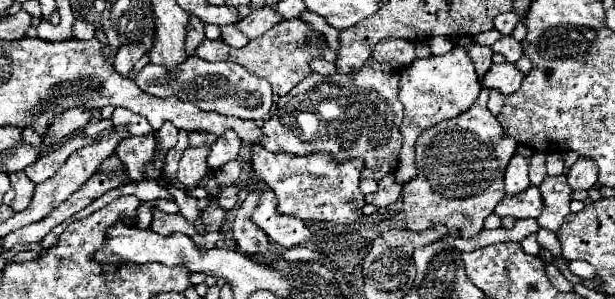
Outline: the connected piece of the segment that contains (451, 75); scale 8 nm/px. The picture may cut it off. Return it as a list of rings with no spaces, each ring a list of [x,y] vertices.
[[[454,46],[448,54],[442,54],[442,56],[416,58],[410,66],[400,70],[400,102],[404,104],[404,122],[402,122],[404,146],[400,152],[398,170],[394,174],[400,184],[410,182],[418,174],[416,162],[414,162],[414,144],[420,132],[442,120],[448,120],[466,112],[478,98],[480,88],[482,86],[478,82],[474,64],[468,52],[460,46]]]

